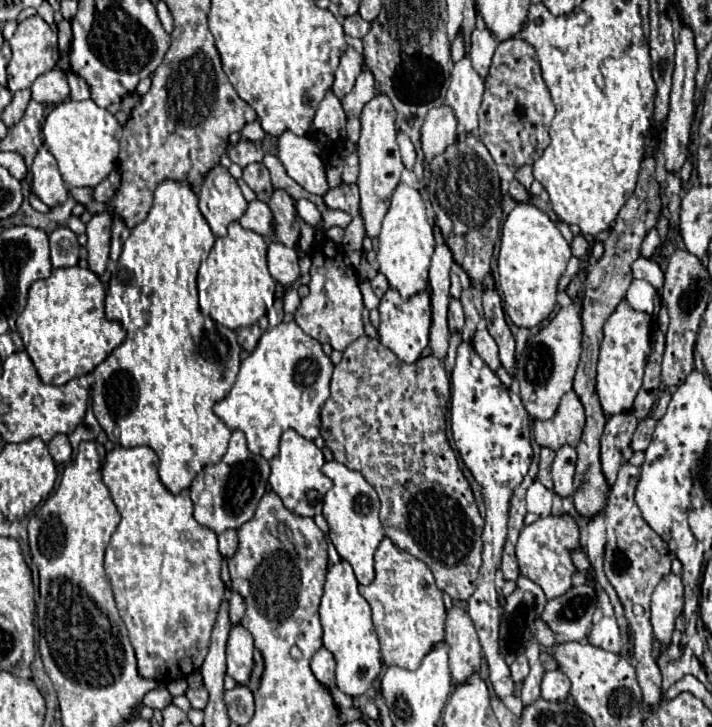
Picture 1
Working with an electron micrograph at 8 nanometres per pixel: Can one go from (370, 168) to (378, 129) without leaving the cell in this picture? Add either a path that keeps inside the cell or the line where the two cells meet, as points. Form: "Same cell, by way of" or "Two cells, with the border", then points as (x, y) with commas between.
Same cell, by way of (375, 149)

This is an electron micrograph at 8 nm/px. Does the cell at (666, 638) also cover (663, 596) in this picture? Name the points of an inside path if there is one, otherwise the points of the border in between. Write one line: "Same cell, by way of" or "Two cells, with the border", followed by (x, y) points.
Same cell, by way of (657, 623)

